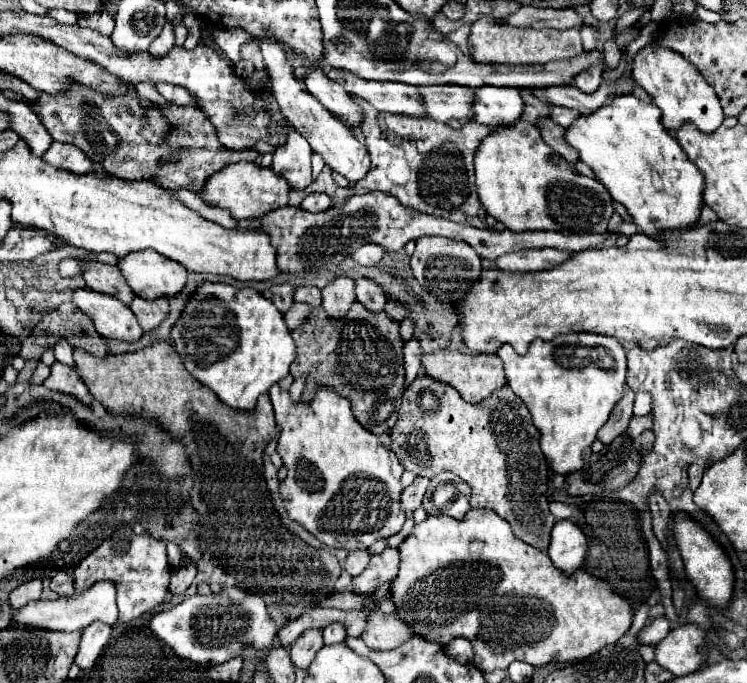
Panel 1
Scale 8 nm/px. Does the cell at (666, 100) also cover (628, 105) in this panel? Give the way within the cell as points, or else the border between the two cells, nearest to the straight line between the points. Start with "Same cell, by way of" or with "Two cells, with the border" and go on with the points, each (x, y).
Two cells, with the border (653, 102), (653, 104), (656, 105), (656, 107), (660, 108), (663, 128), (666, 128), (667, 132), (672, 133)

